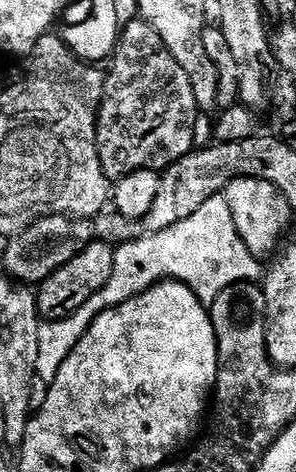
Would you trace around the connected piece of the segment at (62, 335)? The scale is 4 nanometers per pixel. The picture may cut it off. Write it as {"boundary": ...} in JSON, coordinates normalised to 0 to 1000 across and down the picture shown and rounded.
{"boundary":[[[753,411],[706,419],[666,453],[625,462],[625,470],[598,470],[598,479],[571,479],[571,487],[514,492],[480,500],[470,508],[443,508],[432,517],[409,517],[389,525],[382,547],[382,581],[368,581],[368,597],[287,640],[247,665],[203,678],[145,678],[125,708],[125,784],[118,794],[152,807],[193,801],[193,784],[220,758],[274,725],[287,699],[314,691],[314,682],[355,657],[409,648],[409,640],[436,640],[436,631],[463,631],[490,614],[503,614],[547,593],[608,593],[625,606],[666,623],[682,644],[709,648],[760,614],[791,602],[831,602],[878,591],[878,553],[845,536],[841,523],[814,508],[814,500],[791,479],[784,447]]]}

